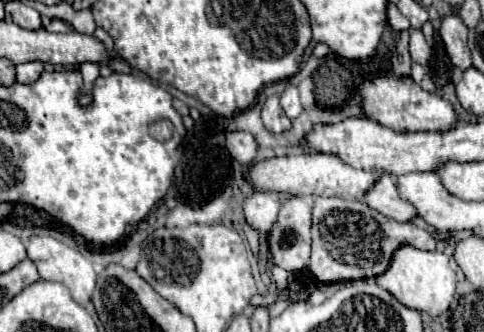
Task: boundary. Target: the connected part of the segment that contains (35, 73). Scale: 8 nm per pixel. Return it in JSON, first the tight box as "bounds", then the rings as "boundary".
{"bounds":[17,61,43,83],"boundary":[[[31,61],[31,63],[21,63],[17,65],[17,81],[19,83],[33,83],[43,71],[41,61]]]}

